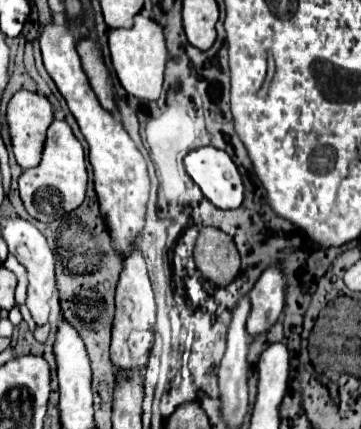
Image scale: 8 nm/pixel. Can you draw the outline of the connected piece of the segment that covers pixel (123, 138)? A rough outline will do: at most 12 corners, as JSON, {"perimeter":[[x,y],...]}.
{"perimeter":[[64,21],[40,33],[48,75],[90,145],[118,251],[140,237],[146,161],[100,107]]}

